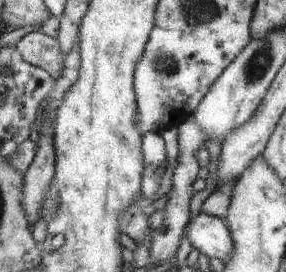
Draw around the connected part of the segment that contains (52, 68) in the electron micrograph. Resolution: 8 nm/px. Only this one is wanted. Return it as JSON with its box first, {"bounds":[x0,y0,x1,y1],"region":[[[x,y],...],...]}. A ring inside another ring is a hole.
{"bounds":[16,30,65,80],"region":[[[42,30],[26,34],[16,44],[16,50],[32,66],[40,67],[57,80],[64,69],[65,55],[60,52],[58,40]]]}

